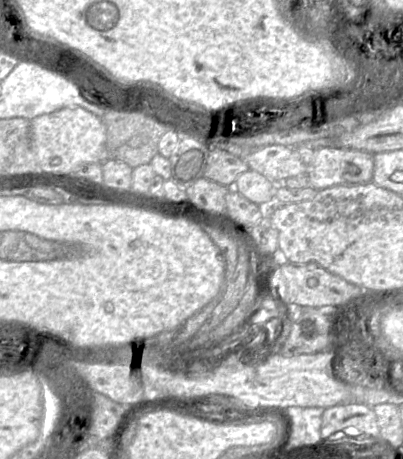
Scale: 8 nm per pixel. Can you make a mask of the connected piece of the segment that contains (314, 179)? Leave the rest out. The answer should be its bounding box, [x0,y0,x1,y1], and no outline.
[294,145,374,191]

